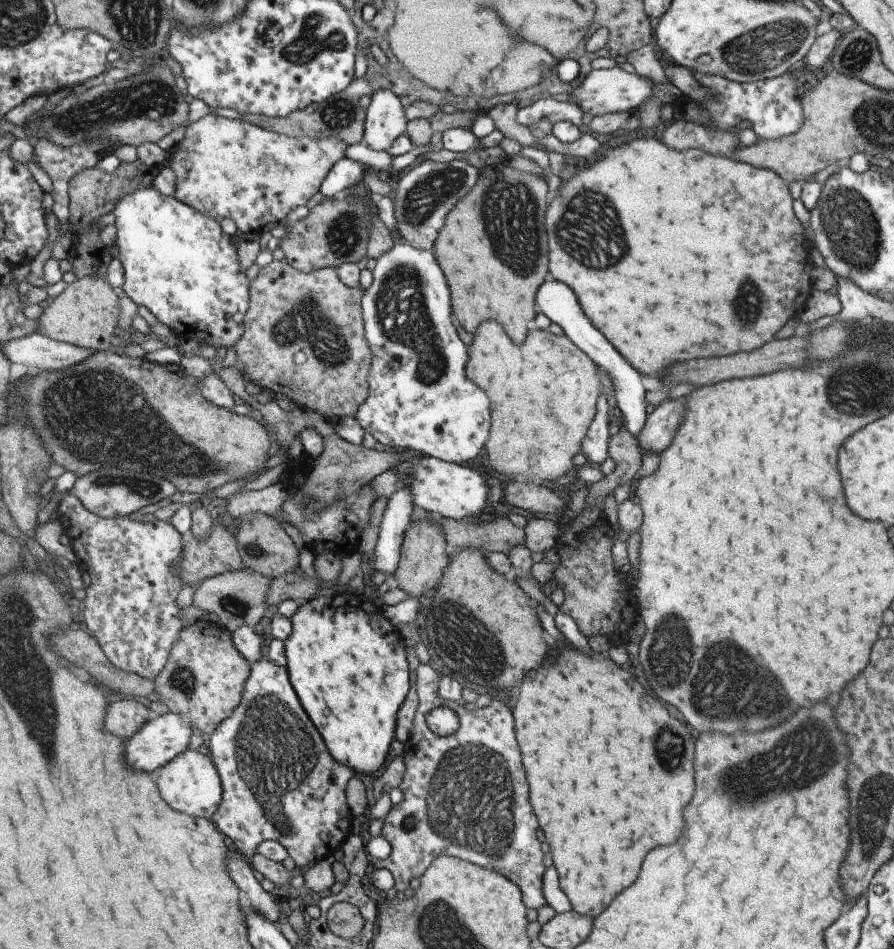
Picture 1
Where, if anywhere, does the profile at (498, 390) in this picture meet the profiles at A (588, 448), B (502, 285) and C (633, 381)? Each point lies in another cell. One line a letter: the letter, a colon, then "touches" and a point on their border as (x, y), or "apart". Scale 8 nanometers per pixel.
A: touches (591, 420)
B: touches (503, 330)
C: touches (578, 348)

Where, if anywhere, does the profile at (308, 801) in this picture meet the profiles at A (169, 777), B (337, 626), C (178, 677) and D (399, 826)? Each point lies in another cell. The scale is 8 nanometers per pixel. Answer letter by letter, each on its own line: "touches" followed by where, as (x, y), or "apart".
A: touches (219, 785)
B: touches (314, 726)
C: touches (236, 704)
D: apart

